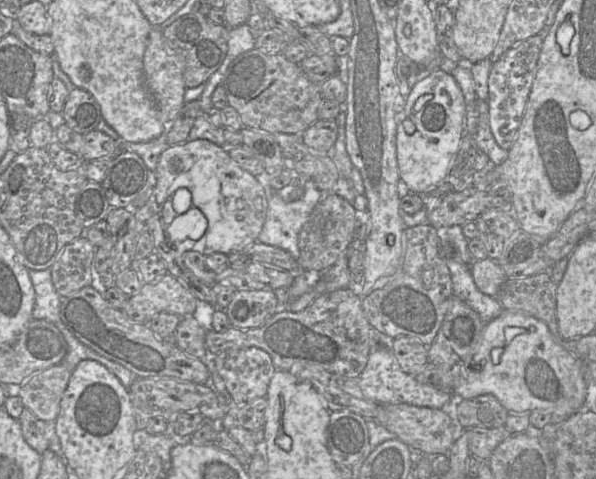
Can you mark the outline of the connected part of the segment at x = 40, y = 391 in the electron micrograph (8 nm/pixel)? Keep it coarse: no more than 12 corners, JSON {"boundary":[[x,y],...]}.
{"boundary":[[58,364],[18,392],[42,421],[55,421],[71,373]]}

